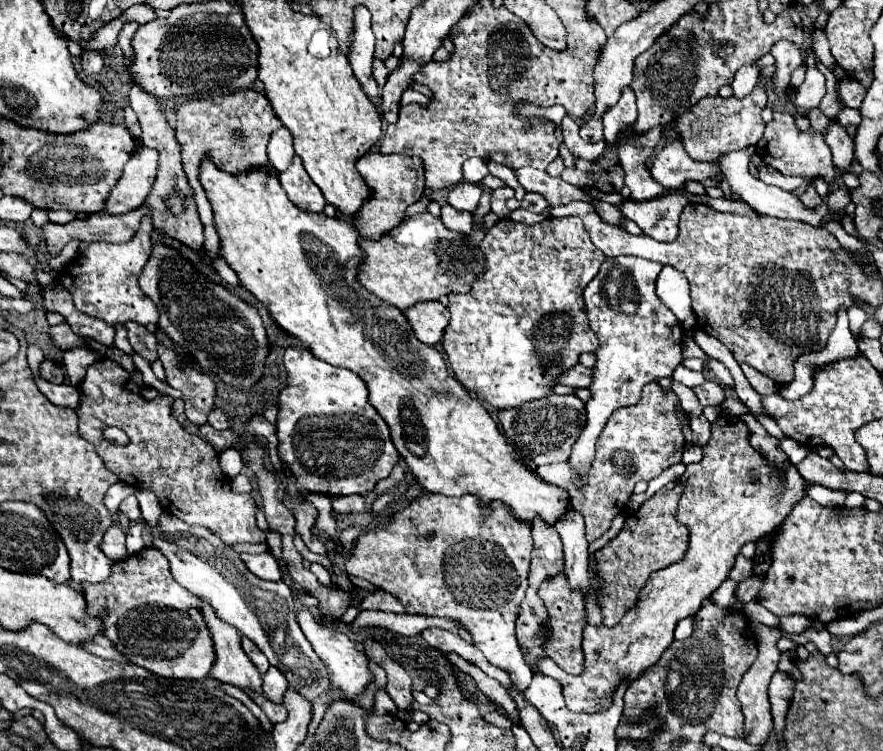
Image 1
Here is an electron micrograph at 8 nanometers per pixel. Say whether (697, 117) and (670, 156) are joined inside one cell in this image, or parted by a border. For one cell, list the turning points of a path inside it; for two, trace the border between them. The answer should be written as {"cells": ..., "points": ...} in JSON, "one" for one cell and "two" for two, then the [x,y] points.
{"cells":"two","points":[[674,137],[681,140],[684,150],[687,150],[690,158],[698,159],[699,161],[719,161]]}

